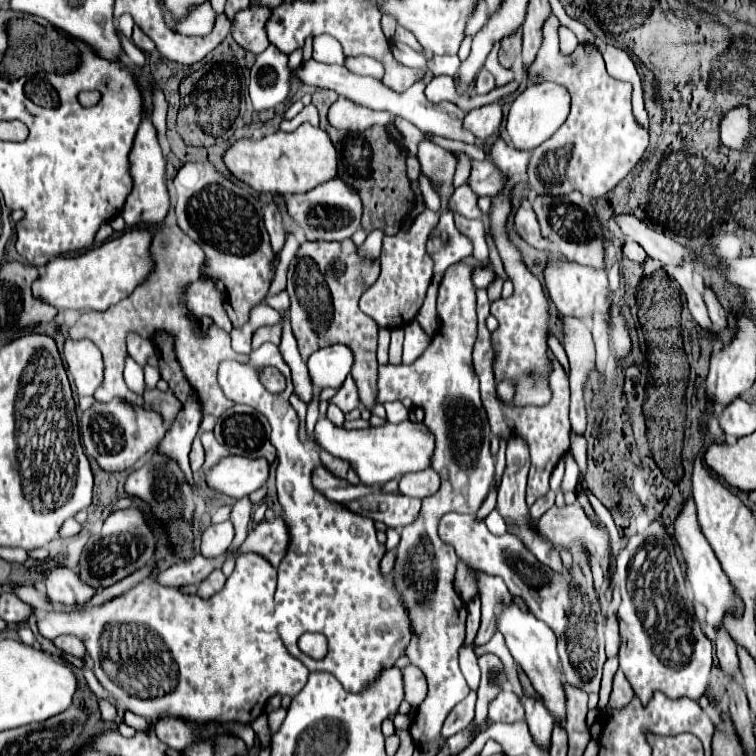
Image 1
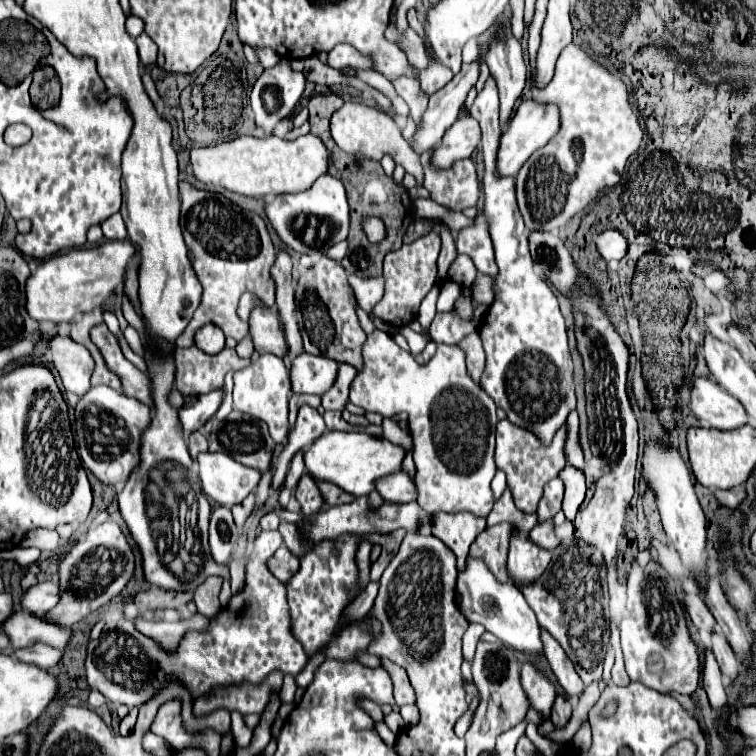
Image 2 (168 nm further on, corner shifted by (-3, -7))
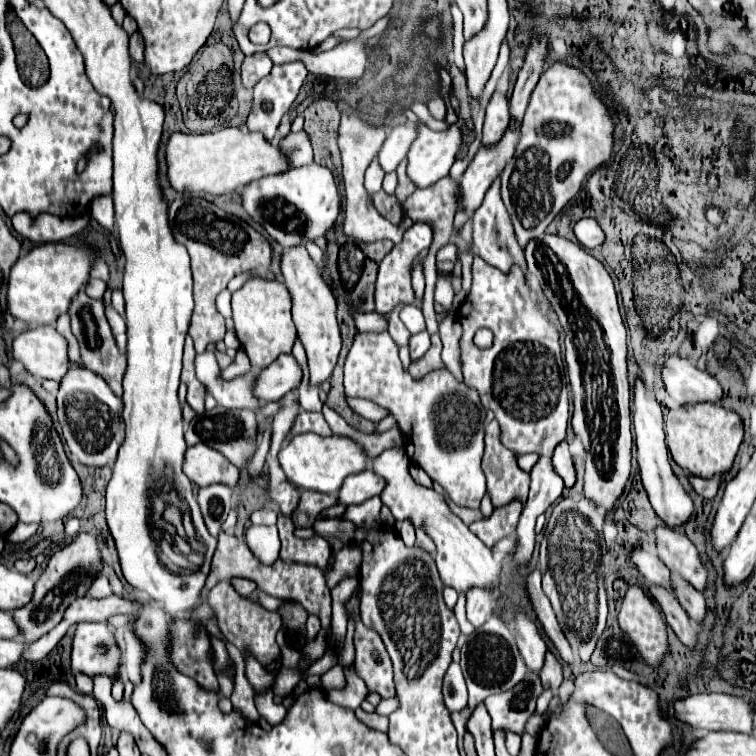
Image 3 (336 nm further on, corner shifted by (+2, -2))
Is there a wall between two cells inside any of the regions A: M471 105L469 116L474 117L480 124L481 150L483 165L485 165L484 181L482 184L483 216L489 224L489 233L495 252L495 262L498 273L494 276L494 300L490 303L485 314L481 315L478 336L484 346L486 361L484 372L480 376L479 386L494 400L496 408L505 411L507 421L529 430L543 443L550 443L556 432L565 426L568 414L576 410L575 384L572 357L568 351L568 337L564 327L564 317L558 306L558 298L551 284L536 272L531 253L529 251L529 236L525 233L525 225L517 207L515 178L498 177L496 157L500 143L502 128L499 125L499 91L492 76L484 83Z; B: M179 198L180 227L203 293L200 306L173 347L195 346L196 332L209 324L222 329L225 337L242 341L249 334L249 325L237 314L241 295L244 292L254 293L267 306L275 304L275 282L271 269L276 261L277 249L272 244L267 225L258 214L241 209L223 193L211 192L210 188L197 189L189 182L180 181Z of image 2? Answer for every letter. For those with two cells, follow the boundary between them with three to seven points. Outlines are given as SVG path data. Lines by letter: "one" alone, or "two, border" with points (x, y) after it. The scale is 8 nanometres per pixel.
A: one
B: one

